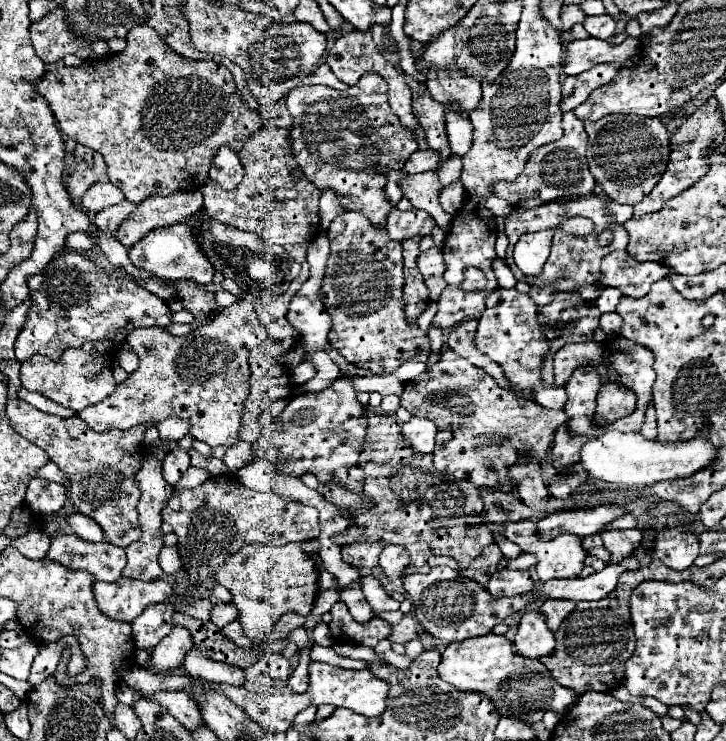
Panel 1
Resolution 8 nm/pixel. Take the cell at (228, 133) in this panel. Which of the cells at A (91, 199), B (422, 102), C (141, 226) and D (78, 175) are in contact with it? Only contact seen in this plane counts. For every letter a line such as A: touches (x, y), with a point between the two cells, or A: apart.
A: touches (118, 188)
B: apart
C: touches (169, 194)
D: touches (99, 153)

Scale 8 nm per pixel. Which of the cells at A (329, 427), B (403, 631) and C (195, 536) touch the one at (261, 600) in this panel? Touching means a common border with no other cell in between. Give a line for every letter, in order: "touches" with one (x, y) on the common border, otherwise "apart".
A: apart
B: apart
C: touches (253, 543)

